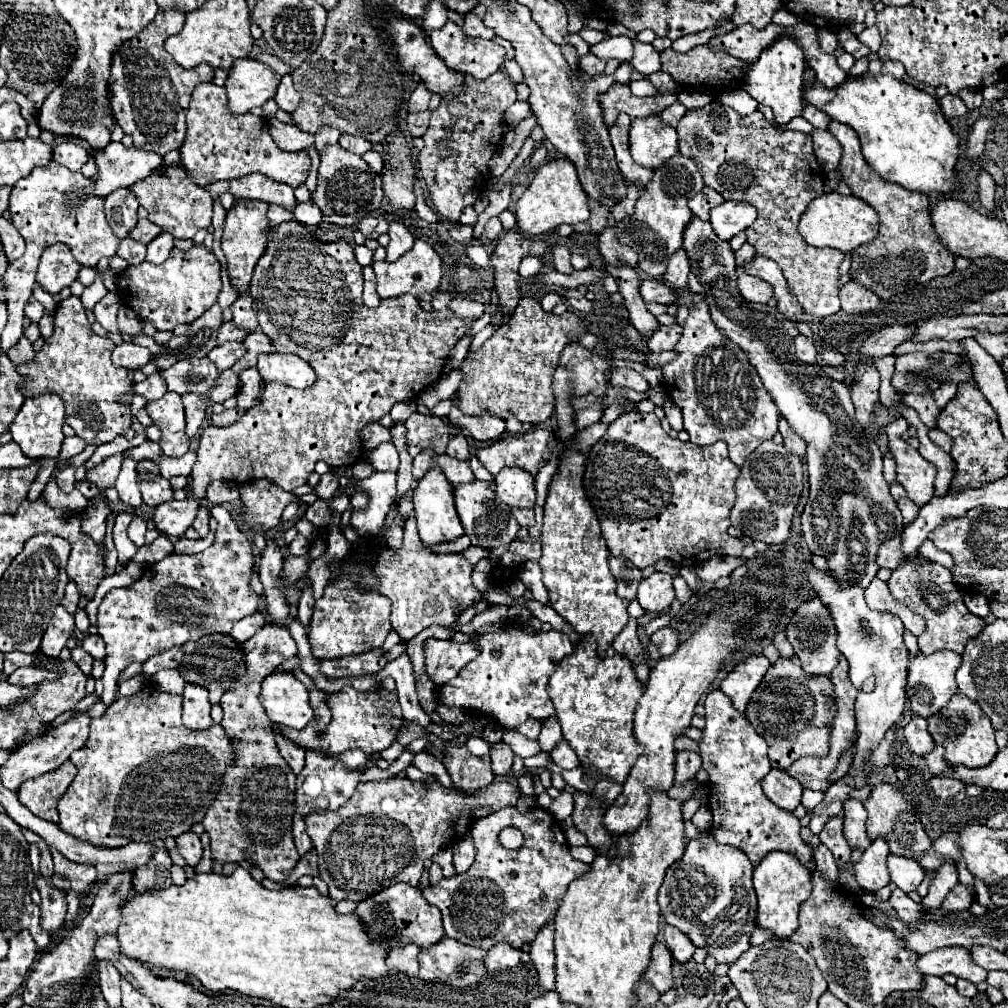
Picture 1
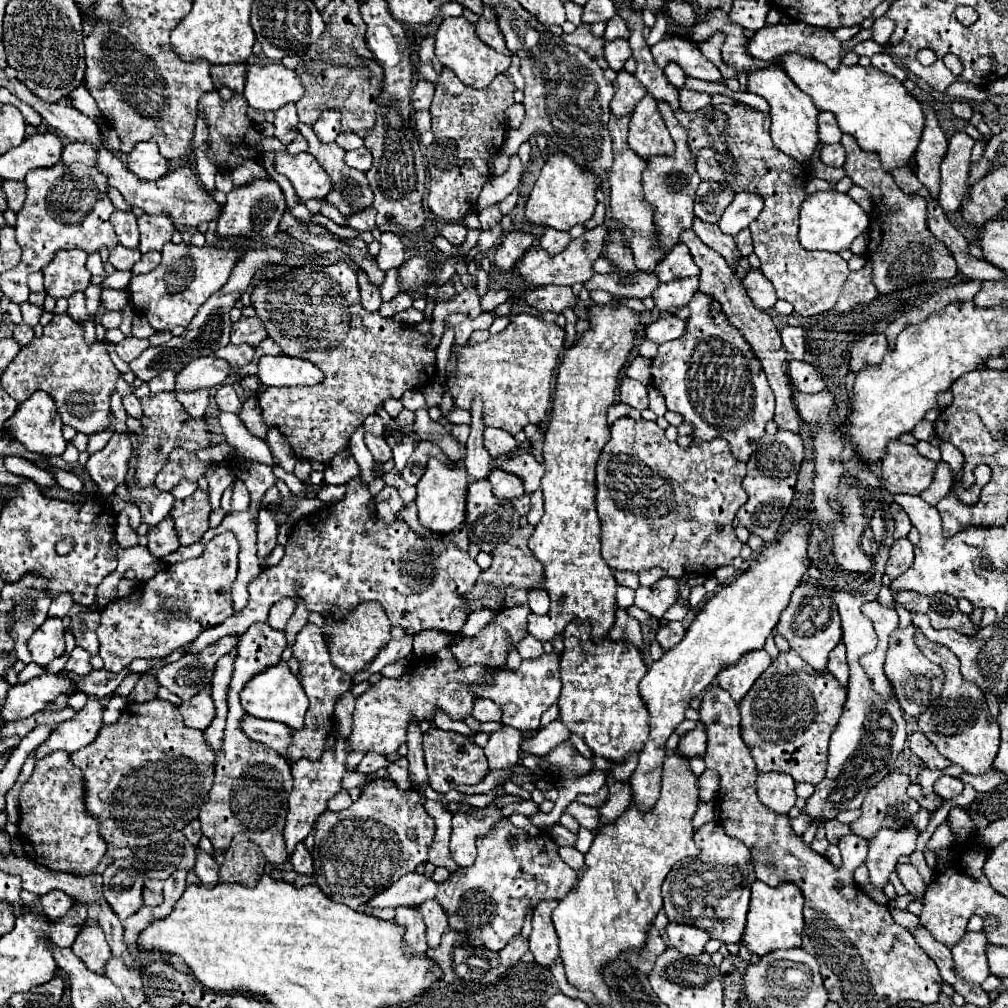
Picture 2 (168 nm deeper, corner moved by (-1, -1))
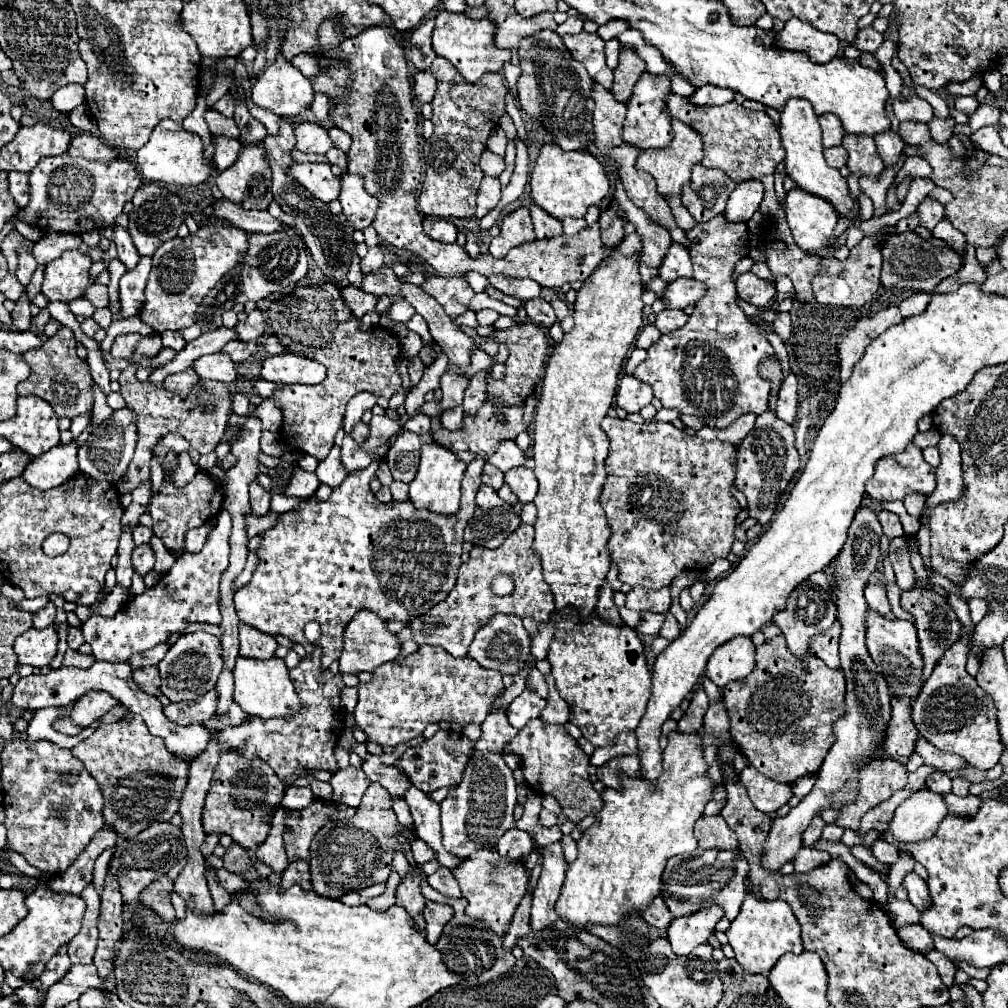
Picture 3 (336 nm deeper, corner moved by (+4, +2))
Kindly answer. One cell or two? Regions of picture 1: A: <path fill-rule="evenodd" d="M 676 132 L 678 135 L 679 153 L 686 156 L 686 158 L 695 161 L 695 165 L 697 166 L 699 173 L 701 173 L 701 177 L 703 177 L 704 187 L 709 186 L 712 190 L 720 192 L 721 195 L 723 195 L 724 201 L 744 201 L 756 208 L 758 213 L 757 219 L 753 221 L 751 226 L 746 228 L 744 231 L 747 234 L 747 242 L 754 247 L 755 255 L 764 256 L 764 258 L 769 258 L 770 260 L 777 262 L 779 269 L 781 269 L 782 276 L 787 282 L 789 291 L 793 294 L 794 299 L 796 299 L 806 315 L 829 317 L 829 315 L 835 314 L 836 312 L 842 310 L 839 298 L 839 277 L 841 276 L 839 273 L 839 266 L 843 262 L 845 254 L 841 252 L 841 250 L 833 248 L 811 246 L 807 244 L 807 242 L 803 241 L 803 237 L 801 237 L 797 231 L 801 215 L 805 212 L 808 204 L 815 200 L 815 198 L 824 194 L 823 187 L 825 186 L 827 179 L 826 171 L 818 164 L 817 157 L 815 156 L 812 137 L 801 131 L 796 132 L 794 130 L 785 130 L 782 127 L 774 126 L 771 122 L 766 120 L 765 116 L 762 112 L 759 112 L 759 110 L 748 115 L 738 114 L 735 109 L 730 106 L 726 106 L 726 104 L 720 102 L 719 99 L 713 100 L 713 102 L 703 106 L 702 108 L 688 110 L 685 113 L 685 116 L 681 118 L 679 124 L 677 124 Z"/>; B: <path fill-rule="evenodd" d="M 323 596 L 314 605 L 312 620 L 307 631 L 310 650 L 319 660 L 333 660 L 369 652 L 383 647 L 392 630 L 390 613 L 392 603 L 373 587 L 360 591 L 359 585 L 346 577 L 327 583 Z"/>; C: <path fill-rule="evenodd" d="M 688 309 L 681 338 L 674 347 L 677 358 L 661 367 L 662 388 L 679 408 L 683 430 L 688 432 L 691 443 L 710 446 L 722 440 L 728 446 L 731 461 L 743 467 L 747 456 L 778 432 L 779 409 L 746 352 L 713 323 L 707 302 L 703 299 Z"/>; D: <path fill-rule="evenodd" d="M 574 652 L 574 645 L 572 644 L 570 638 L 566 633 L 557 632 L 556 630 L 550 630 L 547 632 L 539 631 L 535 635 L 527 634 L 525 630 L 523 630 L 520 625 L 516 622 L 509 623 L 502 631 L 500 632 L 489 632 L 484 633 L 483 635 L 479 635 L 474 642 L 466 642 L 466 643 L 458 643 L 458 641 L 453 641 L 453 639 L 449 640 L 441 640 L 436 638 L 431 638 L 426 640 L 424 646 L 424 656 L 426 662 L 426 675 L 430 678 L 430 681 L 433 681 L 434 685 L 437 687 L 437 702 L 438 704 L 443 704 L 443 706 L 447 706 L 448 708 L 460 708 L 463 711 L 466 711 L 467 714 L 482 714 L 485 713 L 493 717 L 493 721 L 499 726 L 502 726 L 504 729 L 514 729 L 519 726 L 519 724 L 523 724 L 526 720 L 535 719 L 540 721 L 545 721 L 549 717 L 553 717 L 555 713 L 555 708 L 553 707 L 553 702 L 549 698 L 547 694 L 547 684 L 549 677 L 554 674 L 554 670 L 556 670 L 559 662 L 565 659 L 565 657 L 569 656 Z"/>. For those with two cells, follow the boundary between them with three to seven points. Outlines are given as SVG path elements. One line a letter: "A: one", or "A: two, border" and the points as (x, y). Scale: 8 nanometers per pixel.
A: one
B: one
C: one
D: two, border (472, 642), (478, 647), (477, 655), (455, 677), (437, 688)

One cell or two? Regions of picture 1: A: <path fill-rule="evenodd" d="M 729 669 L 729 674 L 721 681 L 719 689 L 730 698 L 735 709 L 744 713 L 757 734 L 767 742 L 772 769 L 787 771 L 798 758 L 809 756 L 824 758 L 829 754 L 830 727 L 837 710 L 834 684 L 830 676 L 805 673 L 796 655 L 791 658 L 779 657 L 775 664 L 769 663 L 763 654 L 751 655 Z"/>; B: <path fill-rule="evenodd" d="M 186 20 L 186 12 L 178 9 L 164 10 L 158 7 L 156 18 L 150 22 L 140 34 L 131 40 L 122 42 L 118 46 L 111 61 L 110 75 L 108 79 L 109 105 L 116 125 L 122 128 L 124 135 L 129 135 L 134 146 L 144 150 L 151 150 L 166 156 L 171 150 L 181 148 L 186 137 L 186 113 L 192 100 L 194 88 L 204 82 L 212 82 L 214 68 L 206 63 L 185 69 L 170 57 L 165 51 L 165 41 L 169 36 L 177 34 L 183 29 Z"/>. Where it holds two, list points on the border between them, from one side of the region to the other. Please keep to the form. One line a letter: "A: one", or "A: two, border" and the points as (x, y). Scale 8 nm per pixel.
A: two, border (772, 664), (752, 692), (744, 713)
B: one

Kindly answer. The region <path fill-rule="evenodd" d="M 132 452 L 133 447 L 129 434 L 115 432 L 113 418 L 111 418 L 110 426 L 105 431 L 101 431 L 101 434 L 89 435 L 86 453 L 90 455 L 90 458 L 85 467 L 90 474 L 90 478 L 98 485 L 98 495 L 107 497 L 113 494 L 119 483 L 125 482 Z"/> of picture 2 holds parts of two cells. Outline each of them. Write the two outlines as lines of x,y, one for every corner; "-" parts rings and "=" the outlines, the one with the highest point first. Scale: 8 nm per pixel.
111,418
110,426
105,431
101,431
101,434
89,435
86,453
92,455
92,453
104,449
111,437
114,436
114,432
114,419
=
114,432
104,449
90,455
85,467
98,485
98,495
107,497
119,483
125,482
132,452
129,434

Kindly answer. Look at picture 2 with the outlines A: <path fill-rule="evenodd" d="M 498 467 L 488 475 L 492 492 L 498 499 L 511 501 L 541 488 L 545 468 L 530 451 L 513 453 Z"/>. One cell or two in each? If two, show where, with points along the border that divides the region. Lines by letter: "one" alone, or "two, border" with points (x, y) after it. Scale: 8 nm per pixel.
A: two, border (499, 468), (513, 472), (521, 478), (527, 493)

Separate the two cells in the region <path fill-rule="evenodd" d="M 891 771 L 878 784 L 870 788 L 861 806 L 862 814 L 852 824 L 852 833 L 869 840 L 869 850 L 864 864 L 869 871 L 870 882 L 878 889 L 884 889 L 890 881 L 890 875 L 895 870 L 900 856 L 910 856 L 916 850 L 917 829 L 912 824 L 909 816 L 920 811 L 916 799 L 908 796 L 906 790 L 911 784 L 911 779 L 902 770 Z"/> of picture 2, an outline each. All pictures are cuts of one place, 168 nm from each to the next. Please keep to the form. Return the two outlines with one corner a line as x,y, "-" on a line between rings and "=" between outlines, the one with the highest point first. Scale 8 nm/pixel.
898,770
891,771
890,774
886,775
884,779
881,779
878,784
870,788
861,806
862,814
850,824
854,835
869,840
874,837
880,828
900,831
900,829
904,829
911,824
909,816
916,815
916,813
920,811
921,807
918,801
909,797
908,793
906,793
906,790
911,784
911,779
909,779
908,775
904,774
902,770
899,770
899,773
896,773
897,771
=
912,823
900,831
880,828
869,839
868,855
864,860
869,871
869,883
878,889
884,889
899,857
910,856
916,850
917,836
917,829

